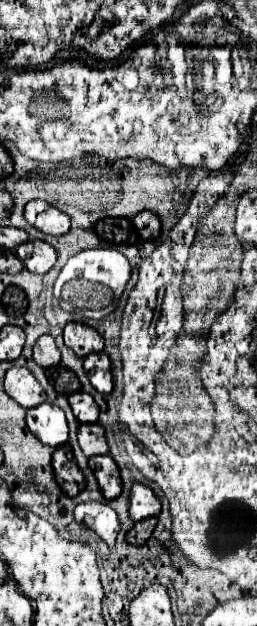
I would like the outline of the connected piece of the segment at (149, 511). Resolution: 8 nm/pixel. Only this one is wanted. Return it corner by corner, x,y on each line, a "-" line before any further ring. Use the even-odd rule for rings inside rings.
144,483
132,485
130,495
130,517
132,521
142,521
146,517
156,517
160,513
160,501
154,495
154,491

